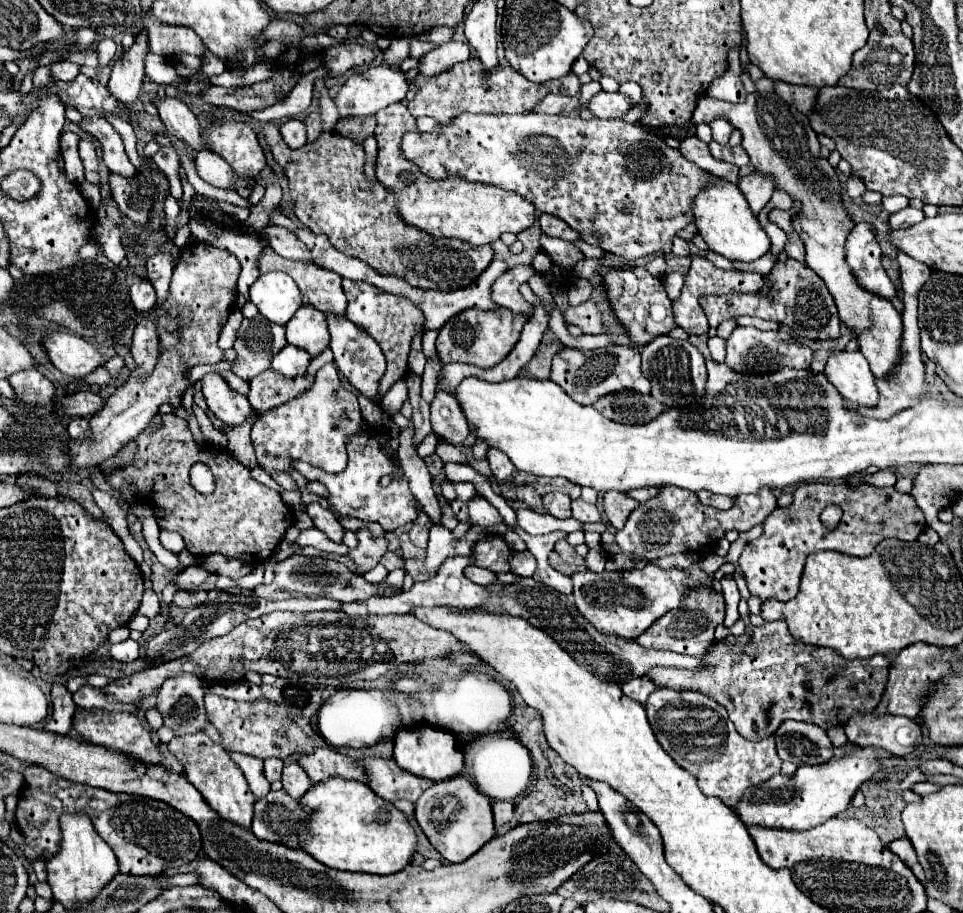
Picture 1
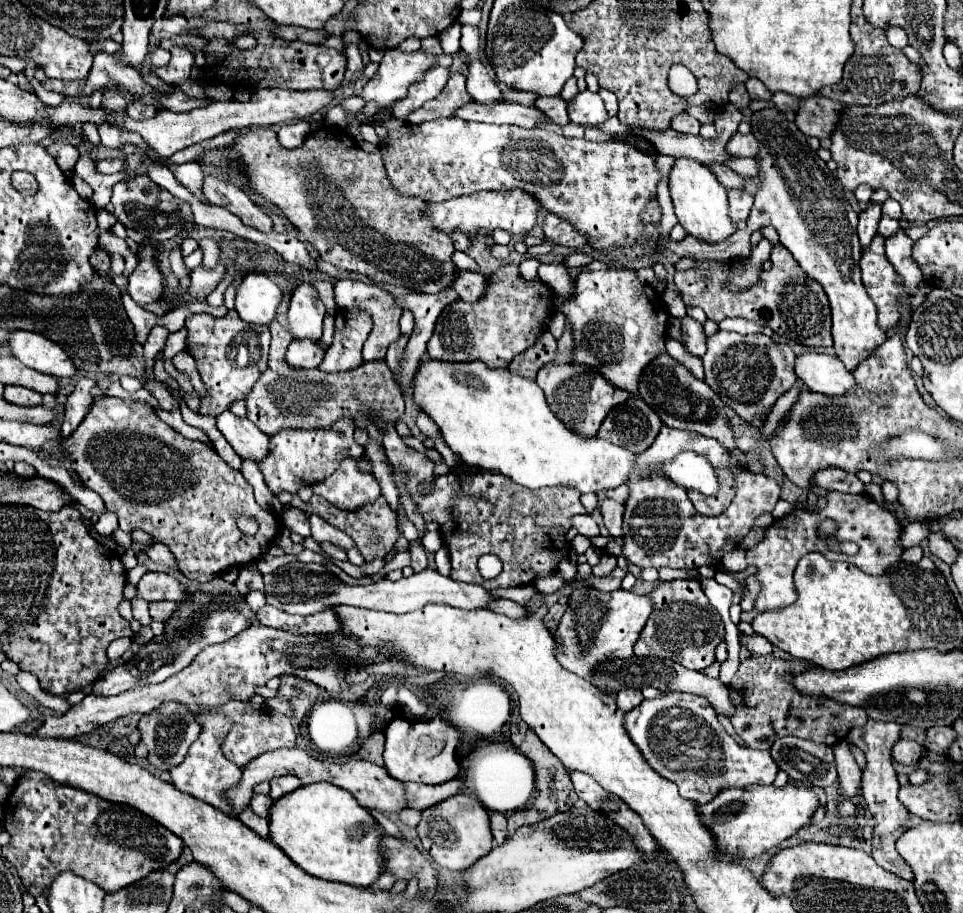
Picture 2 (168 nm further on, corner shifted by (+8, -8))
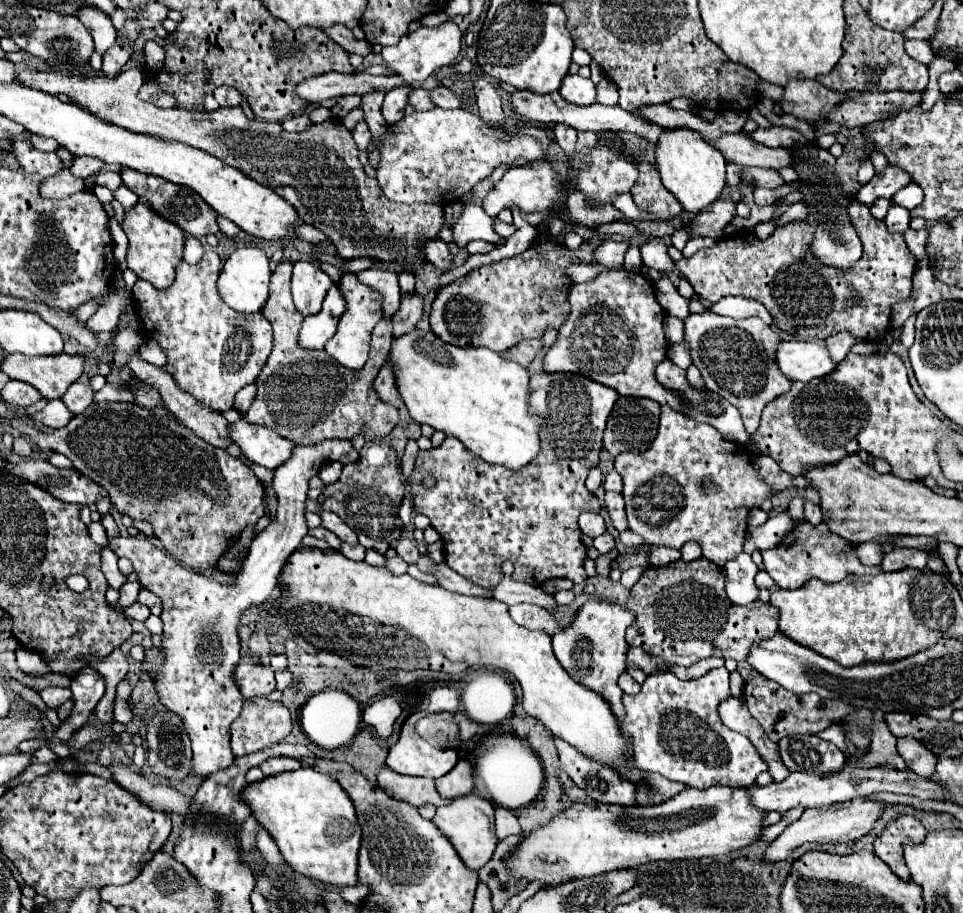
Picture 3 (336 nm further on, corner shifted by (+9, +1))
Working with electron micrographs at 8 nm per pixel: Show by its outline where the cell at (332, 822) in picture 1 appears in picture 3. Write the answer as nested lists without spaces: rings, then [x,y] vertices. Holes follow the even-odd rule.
[[[312,767],[272,775],[260,783],[248,783],[244,787],[244,801],[296,873],[336,887],[356,885],[360,825],[354,803],[330,775]]]

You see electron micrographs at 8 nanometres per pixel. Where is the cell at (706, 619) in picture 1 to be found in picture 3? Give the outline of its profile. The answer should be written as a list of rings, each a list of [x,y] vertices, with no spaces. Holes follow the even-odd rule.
[[[702,557],[690,563],[678,559],[664,567],[648,567],[626,601],[628,611],[636,615],[636,621],[626,631],[628,645],[642,647],[668,667],[690,667],[706,657],[744,661],[756,639],[772,637],[778,631],[778,609],[762,601],[744,607],[734,605],[724,585],[724,569]]]

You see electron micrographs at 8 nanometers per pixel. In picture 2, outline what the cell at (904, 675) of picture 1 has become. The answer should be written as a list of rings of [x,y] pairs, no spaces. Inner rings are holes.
[[[869,718],[865,726],[853,728],[853,730],[849,732],[849,740],[851,740],[855,746],[859,746],[859,748],[865,752],[865,758],[867,758],[867,768],[865,768],[863,778],[861,778],[861,790],[863,790],[863,798],[865,798],[865,802],[867,802],[867,808],[869,808],[869,812],[871,812],[873,818],[875,818],[873,852],[871,852],[871,856],[873,856],[873,860],[875,860],[881,868],[885,868],[885,870],[889,870],[889,872],[893,872],[893,874],[897,874],[897,876],[901,876],[901,878],[905,878],[905,880],[913,880],[911,868],[905,864],[905,860],[901,860],[901,856],[899,856],[899,852],[897,852],[897,848],[895,848],[897,838],[899,838],[899,836],[907,830],[907,826],[909,826],[909,824],[907,824],[909,812],[907,812],[907,810],[901,806],[901,802],[897,800],[899,782],[897,782],[895,770],[893,770],[893,766],[891,766],[891,752],[889,752],[891,746],[893,746],[893,742],[897,742],[899,732],[901,732],[901,724],[895,724],[895,722],[879,722],[879,720]]]

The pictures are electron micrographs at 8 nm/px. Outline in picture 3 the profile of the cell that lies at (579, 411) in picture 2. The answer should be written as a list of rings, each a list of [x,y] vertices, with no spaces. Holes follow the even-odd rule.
[[[536,373],[530,377],[530,403],[532,411],[540,415],[540,457],[536,463],[522,467],[520,471],[508,471],[500,465],[484,463],[478,455],[472,455],[464,443],[456,437],[446,437],[444,443],[430,451],[418,451],[416,469],[408,479],[410,491],[414,495],[414,509],[430,519],[432,527],[440,533],[444,543],[444,561],[450,569],[464,575],[466,579],[478,583],[480,587],[496,587],[504,573],[502,563],[514,563],[514,581],[524,581],[528,585],[542,585],[548,579],[566,577],[574,583],[584,583],[588,579],[584,571],[586,545],[582,543],[582,533],[578,527],[578,515],[582,511],[600,511],[600,503],[584,485],[586,475],[592,467],[600,463],[602,433],[606,419],[618,399],[618,393],[604,387],[592,379],[584,379],[576,373]],[[432,475],[436,479],[434,487],[424,487],[422,479]]]

